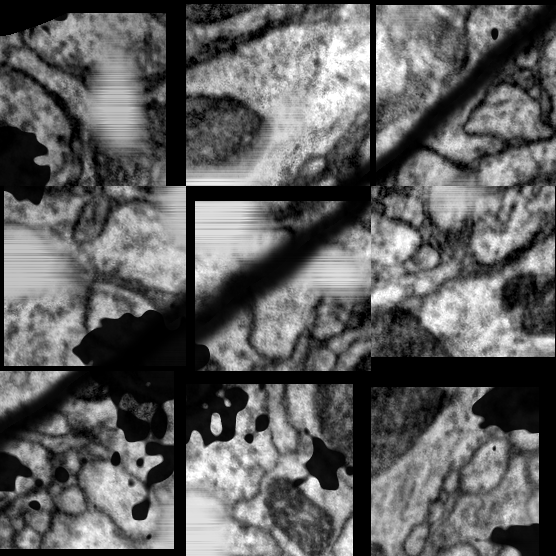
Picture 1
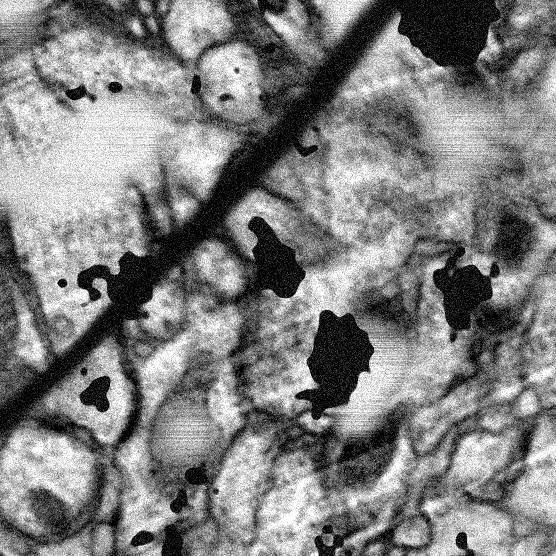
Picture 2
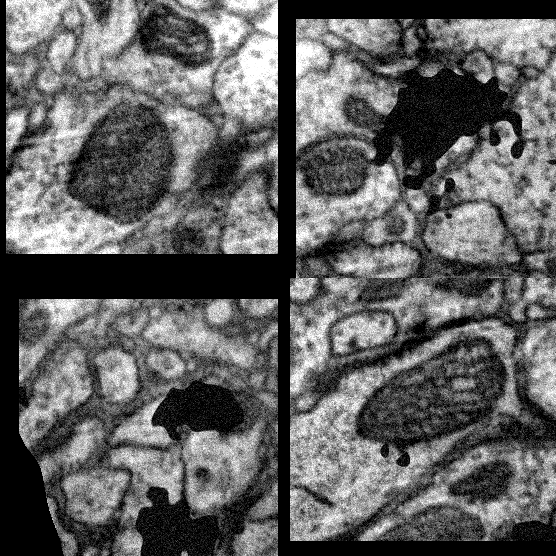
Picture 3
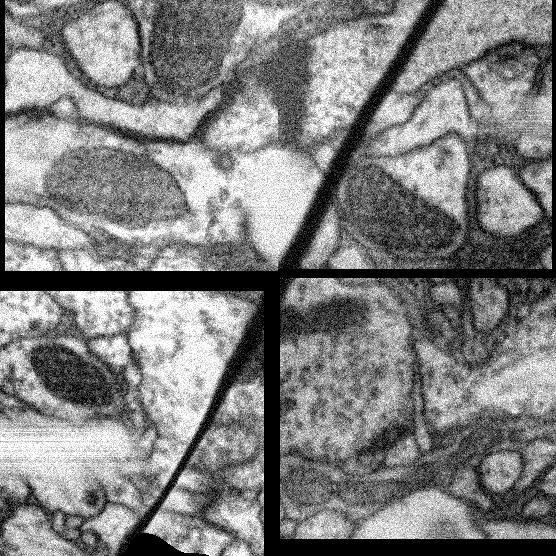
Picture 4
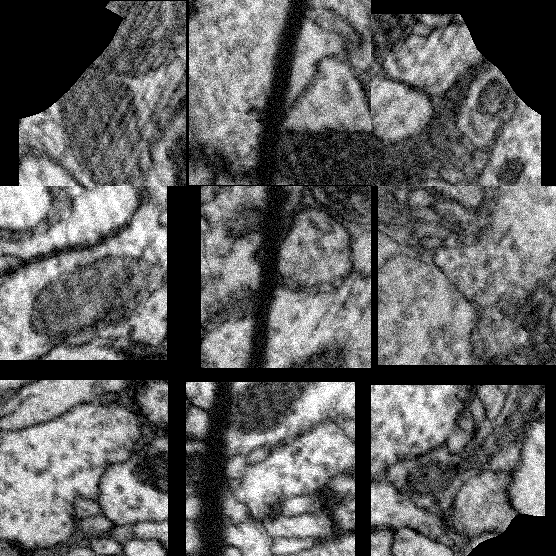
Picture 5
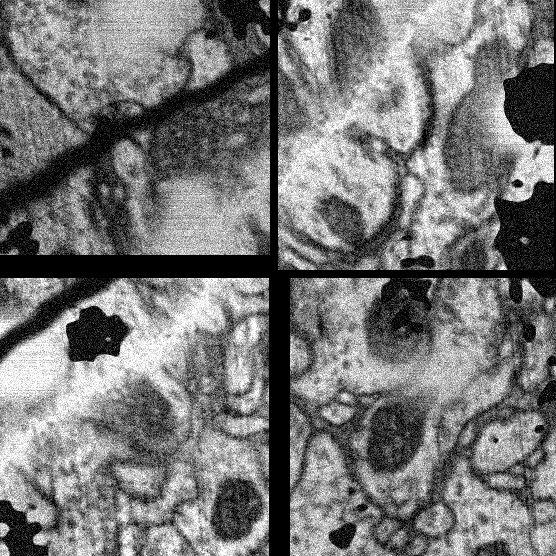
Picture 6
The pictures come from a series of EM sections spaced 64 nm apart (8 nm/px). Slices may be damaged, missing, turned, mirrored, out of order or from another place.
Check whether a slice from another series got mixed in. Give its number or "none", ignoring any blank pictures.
none

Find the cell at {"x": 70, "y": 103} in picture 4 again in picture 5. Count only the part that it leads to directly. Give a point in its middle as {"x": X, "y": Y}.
{"x": 6, "y": 264}

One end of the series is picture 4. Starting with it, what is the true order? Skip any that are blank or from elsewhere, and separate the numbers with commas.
4, 5, 2, 6, 3, 1

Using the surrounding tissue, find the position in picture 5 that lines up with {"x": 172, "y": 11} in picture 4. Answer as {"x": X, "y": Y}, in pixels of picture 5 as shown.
{"x": 75, "y": 130}

